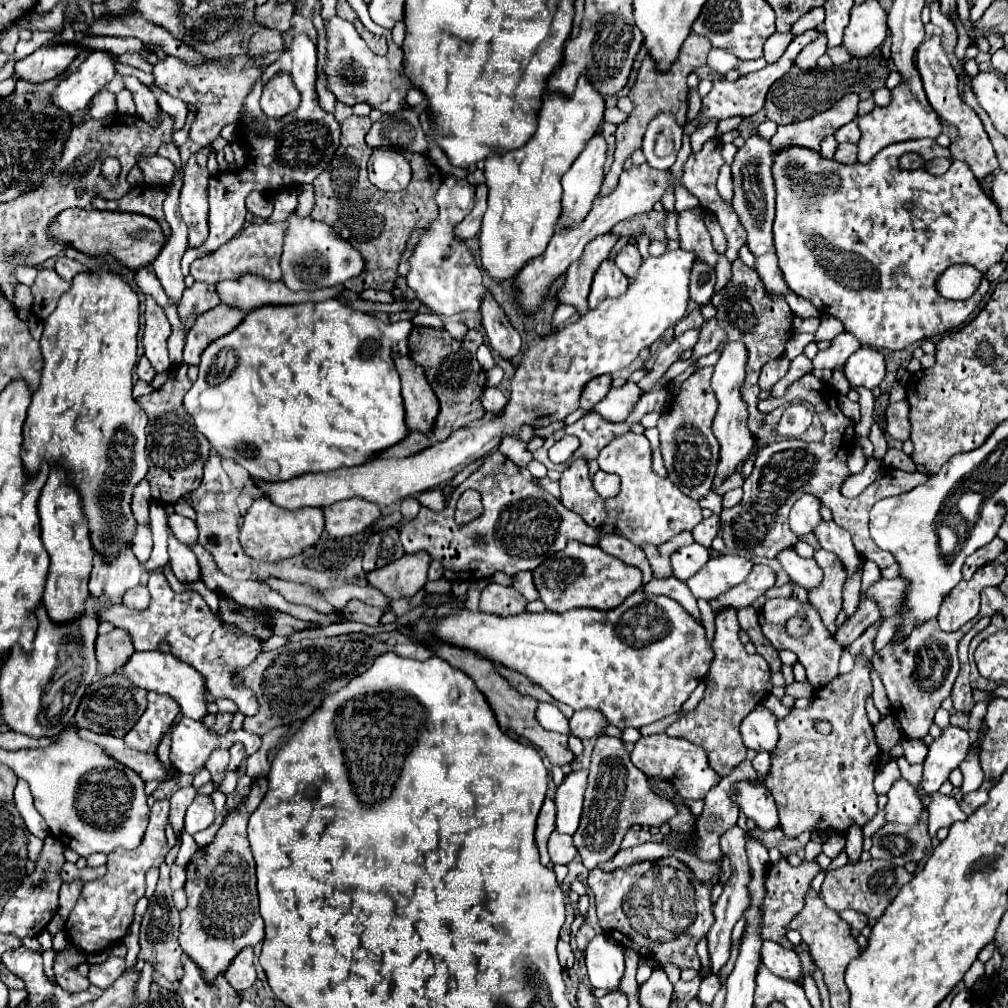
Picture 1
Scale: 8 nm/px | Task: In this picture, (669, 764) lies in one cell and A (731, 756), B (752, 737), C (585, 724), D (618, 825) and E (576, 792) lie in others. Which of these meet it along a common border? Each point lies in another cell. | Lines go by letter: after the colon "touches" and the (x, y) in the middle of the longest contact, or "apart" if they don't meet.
A: touches (696, 745)
B: apart
C: apart
D: touches (635, 766)
E: apart

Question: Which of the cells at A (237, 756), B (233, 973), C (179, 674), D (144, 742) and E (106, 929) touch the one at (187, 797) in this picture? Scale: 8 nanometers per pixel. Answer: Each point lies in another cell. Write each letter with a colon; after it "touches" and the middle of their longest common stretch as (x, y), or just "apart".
A: apart
B: apart
C: apart
D: apart
E: touches (169, 810)

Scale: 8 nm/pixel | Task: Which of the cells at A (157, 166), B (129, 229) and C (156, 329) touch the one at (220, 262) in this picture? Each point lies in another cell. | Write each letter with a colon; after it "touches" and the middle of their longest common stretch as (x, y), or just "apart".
A: apart
B: apart
C: apart

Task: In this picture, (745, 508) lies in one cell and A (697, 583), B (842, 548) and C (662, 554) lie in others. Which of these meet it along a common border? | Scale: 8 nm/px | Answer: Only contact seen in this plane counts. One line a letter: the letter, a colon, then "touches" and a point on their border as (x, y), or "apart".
A: touches (737, 555)
B: touches (850, 537)
C: apart

